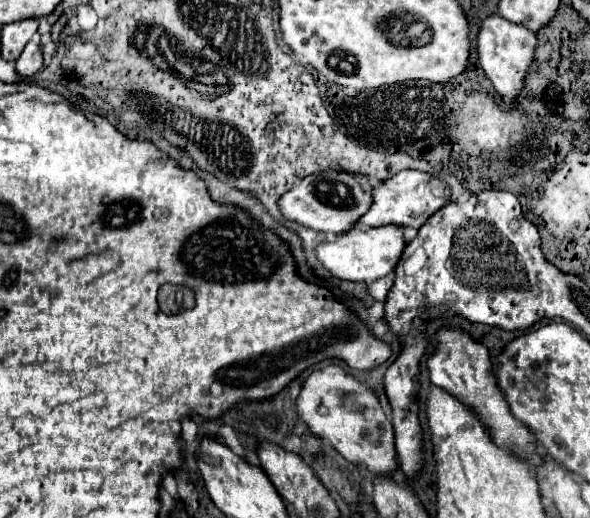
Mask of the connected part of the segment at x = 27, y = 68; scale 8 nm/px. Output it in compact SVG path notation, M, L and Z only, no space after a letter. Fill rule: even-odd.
M28 42L26 48L22 50L20 58L16 60L16 72L24 78L34 76L42 68L42 50L38 44Z

